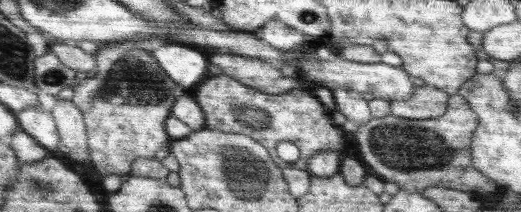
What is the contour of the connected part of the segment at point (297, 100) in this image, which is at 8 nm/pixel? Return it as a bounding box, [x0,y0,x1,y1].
[195,74,345,170]

